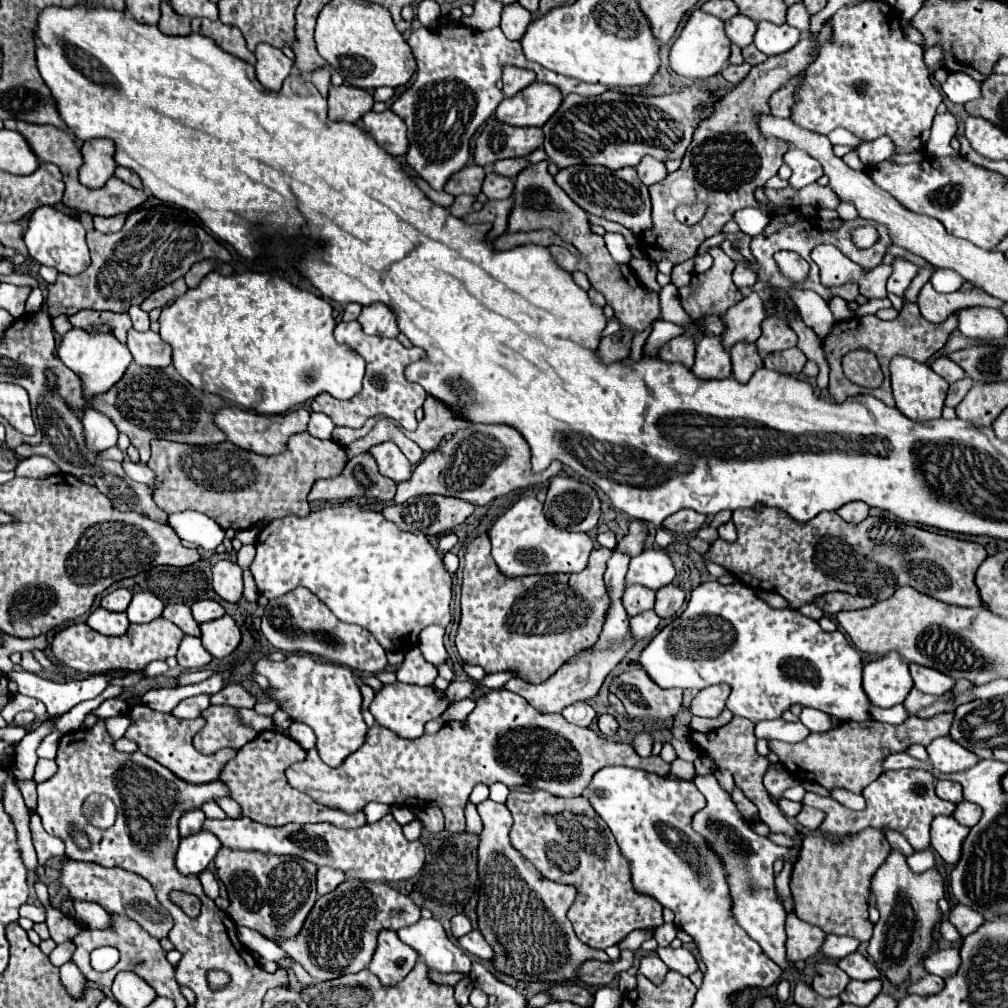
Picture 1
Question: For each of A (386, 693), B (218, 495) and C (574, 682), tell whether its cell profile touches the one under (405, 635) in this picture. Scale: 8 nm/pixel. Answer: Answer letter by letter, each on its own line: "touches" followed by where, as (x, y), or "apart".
A: apart
B: touches (286, 517)
C: apart

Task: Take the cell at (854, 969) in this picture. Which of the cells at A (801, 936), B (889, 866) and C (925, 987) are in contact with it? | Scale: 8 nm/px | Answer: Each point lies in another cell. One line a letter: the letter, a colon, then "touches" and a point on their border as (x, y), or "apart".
A: apart
B: touches (875, 966)
C: apart

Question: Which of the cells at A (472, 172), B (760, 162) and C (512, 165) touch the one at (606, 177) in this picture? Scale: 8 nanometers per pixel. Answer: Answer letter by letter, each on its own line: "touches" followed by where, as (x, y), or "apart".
A: apart
B: touches (650, 211)
C: apart

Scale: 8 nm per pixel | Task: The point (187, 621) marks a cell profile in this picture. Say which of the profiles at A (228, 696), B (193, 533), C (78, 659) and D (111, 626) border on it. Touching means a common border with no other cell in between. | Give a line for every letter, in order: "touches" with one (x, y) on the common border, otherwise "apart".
A: apart
B: apart
C: touches (174, 623)
D: apart

